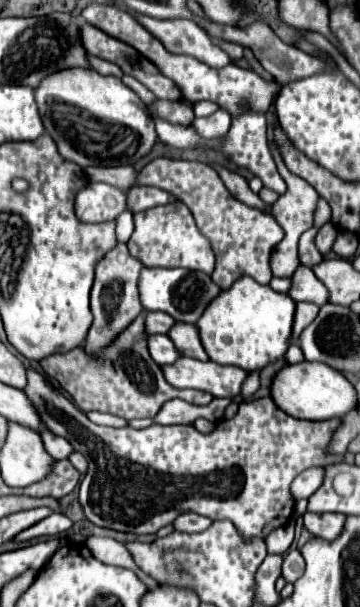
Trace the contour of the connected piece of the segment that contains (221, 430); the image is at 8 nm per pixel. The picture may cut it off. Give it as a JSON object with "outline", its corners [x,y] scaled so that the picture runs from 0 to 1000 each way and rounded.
{"outline":[[[78,610],[67,649],[94,666],[117,699],[139,712],[183,722],[211,745],[239,751],[244,778],[222,794],[222,830],[256,863],[311,873],[428,880],[494,853],[489,840],[533,840],[578,850],[583,857],[639,857],[683,886],[739,886],[761,870],[789,867],[817,843],[817,820],[806,820],[811,791],[861,768],[950,761],[950,751],[911,751],[900,745],[928,708],[944,702],[944,689],[894,695],[828,692],[783,679],[756,656],[672,662],[644,692],[617,692],[600,699],[594,712],[556,715],[539,708],[539,702],[422,699],[400,708],[372,708],[361,702],[272,702],[250,695],[228,675],[217,675],[161,639],[144,636],[128,619],[106,616],[100,610]]]}

